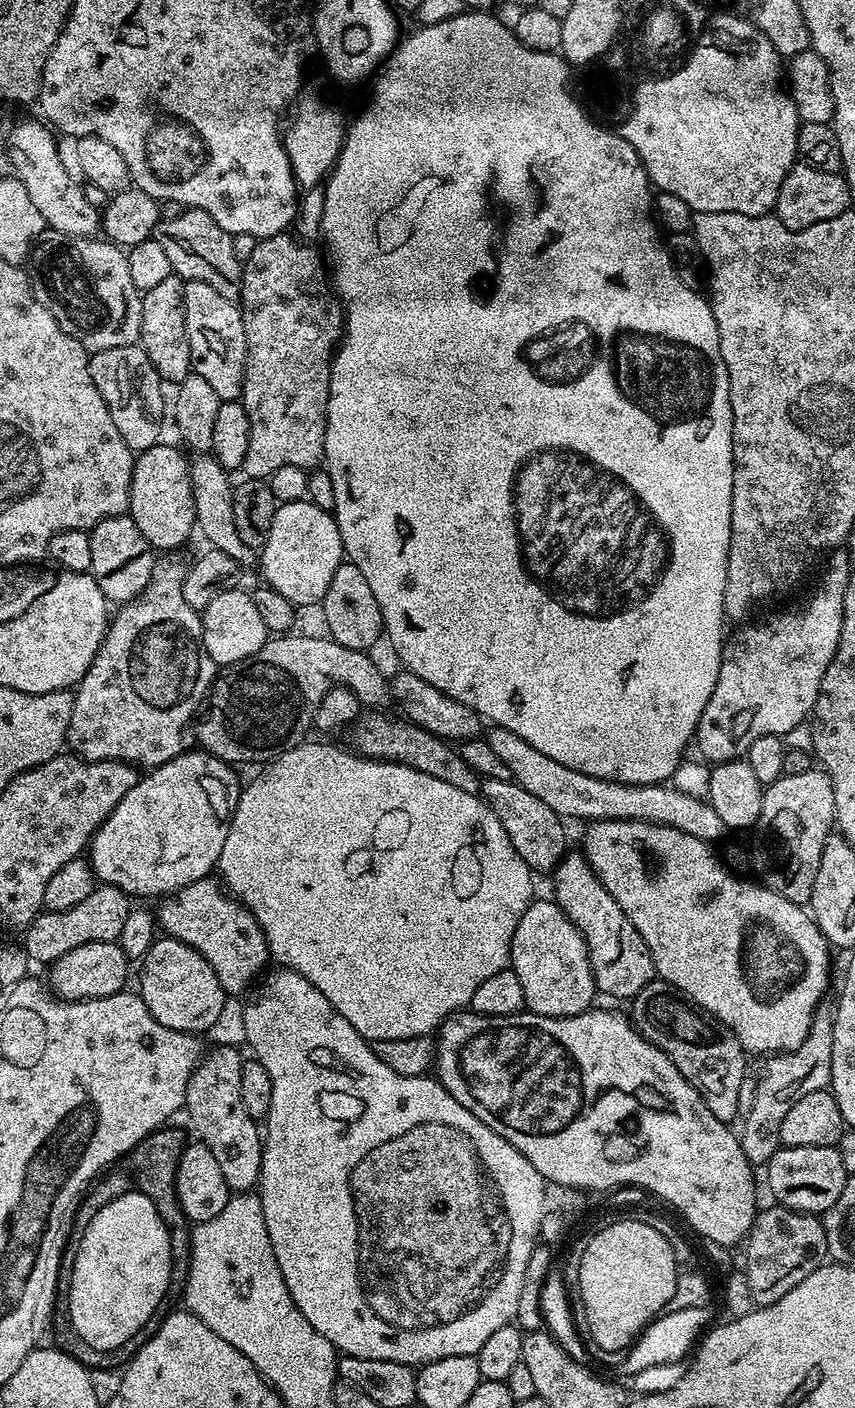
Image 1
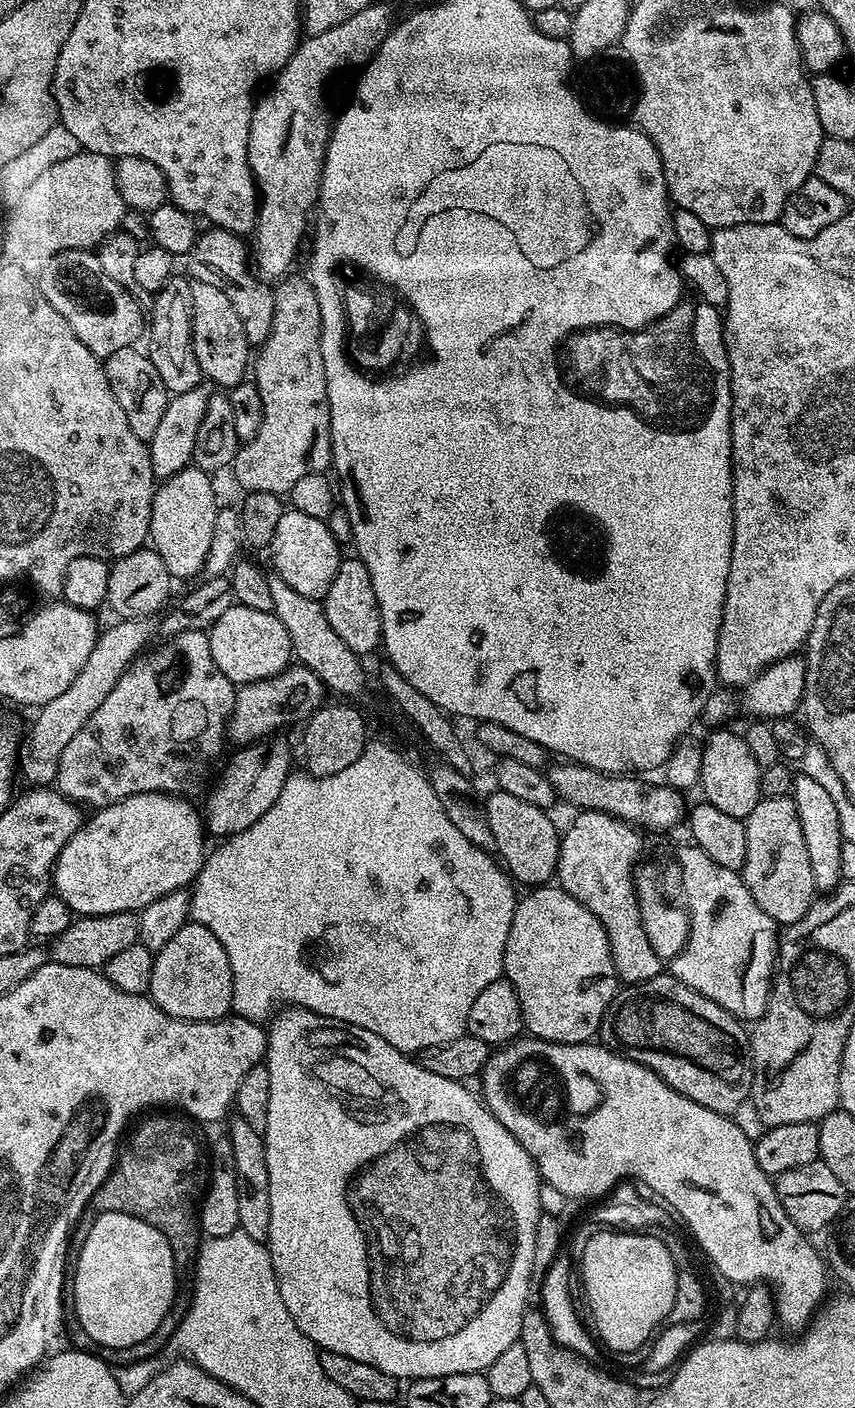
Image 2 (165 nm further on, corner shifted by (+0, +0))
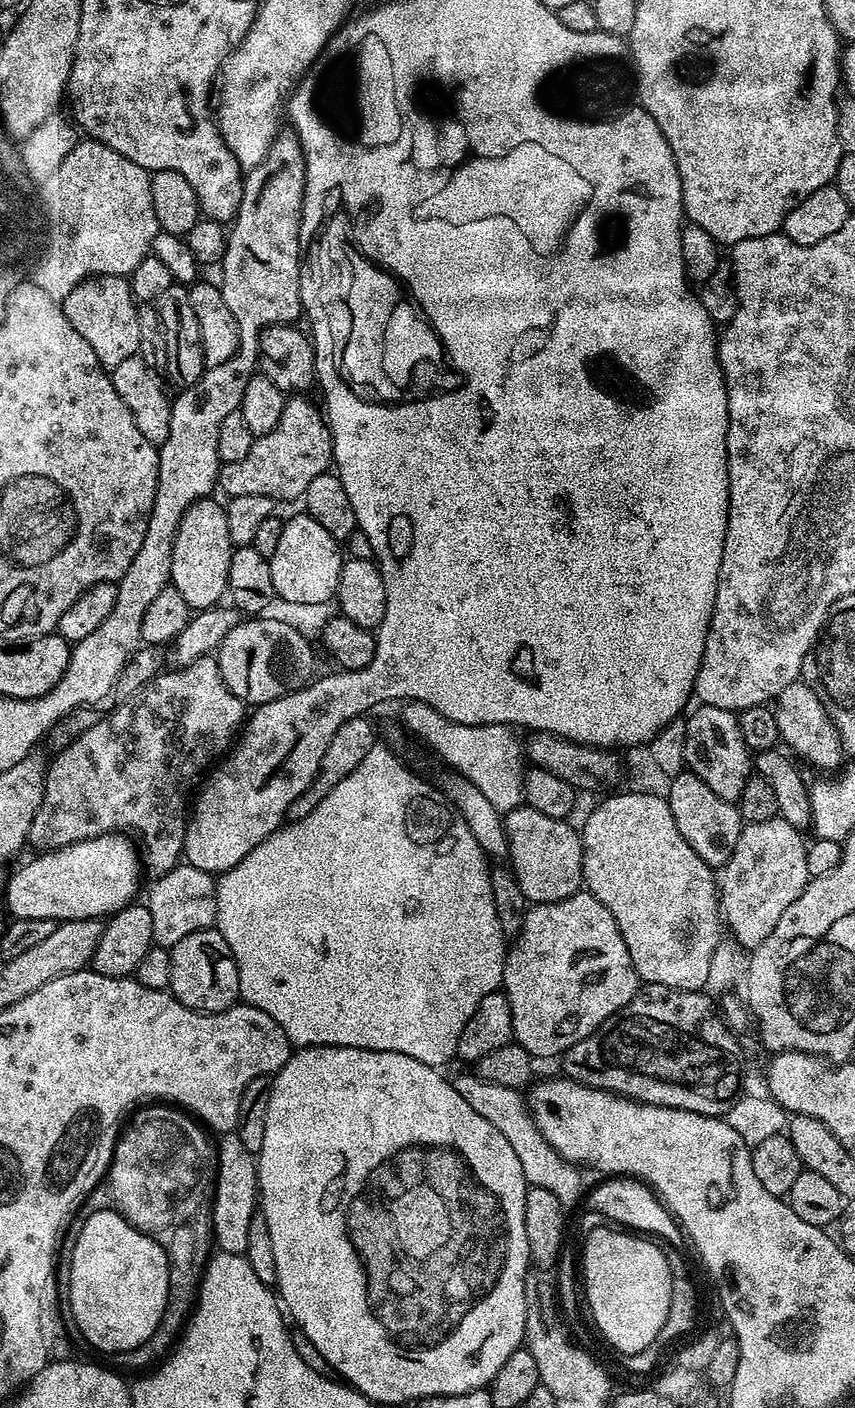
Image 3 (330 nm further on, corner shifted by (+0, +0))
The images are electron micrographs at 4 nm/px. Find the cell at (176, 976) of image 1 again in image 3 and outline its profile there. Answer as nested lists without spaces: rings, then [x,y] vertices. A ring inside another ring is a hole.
[[[215,927],[204,928],[201,932],[186,934],[182,942],[178,942],[168,953],[170,958],[170,982],[167,991],[182,1006],[192,1008],[196,1012],[224,1012],[240,1000],[238,986],[238,966],[234,962],[234,954],[230,954],[230,946],[226,946],[226,938],[217,932]]]

